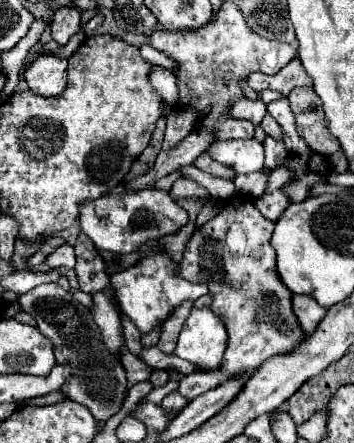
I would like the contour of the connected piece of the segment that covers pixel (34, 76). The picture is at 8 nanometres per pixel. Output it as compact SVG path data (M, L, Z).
M41 56L23 72L23 78L35 94L61 94L67 86L67 60L57 56Z

